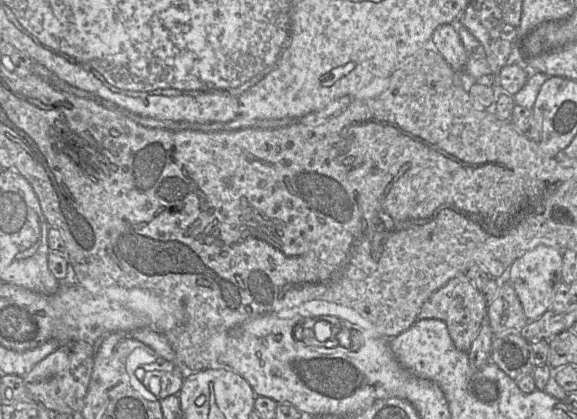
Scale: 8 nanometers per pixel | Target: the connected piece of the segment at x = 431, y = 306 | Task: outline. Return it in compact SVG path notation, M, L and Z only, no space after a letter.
M465 273L452 278L447 284L435 291L422 305L417 319L440 319L447 325L456 348L468 352L477 337L482 322L487 318L488 303L483 294L474 286Z

